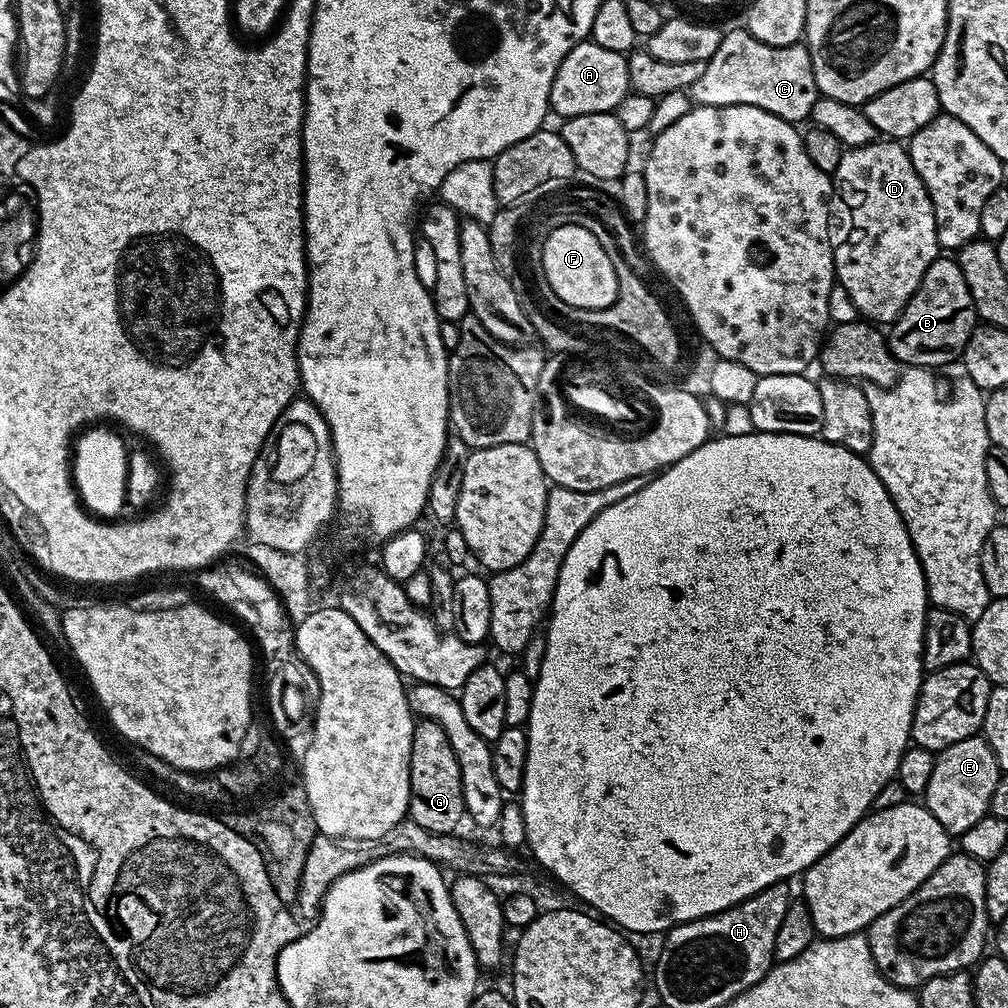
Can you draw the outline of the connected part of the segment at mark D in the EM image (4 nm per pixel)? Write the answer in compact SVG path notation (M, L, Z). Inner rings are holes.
M877 138L872 144L849 148L845 151L842 162L838 162L838 170L834 174L834 192L837 197L840 195L840 200L848 207L848 216L852 219L852 229L845 234L844 241L842 241L841 244L837 243L835 245L832 254L835 279L838 281L839 287L844 288L846 294L850 294L857 313L859 313L865 321L871 322L876 326L891 326L895 324L896 319L902 314L906 302L916 293L918 286L922 282L922 278L926 274L926 270L938 256L934 210L932 209L932 203L928 197L926 186L921 182L919 174L914 170L912 157L909 156L907 147L905 147L903 143L891 138Z

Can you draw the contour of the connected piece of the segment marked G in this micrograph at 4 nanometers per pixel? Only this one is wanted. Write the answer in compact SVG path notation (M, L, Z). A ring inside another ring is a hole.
M421 719L413 725L410 748L411 802L409 819L430 833L453 834L465 819L461 770L445 730L433 720Z

